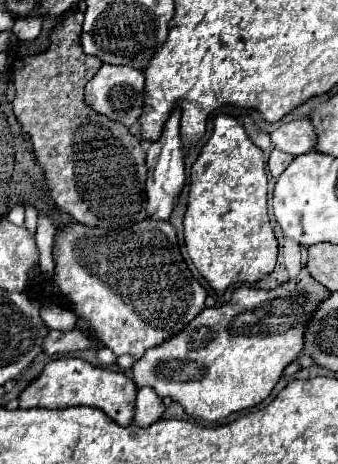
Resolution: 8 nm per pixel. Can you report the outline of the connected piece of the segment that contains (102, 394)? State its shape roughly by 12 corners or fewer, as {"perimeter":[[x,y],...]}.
{"perimeter":[[77,357],[51,361],[23,409],[91,405],[117,425],[135,415],[127,373]]}

